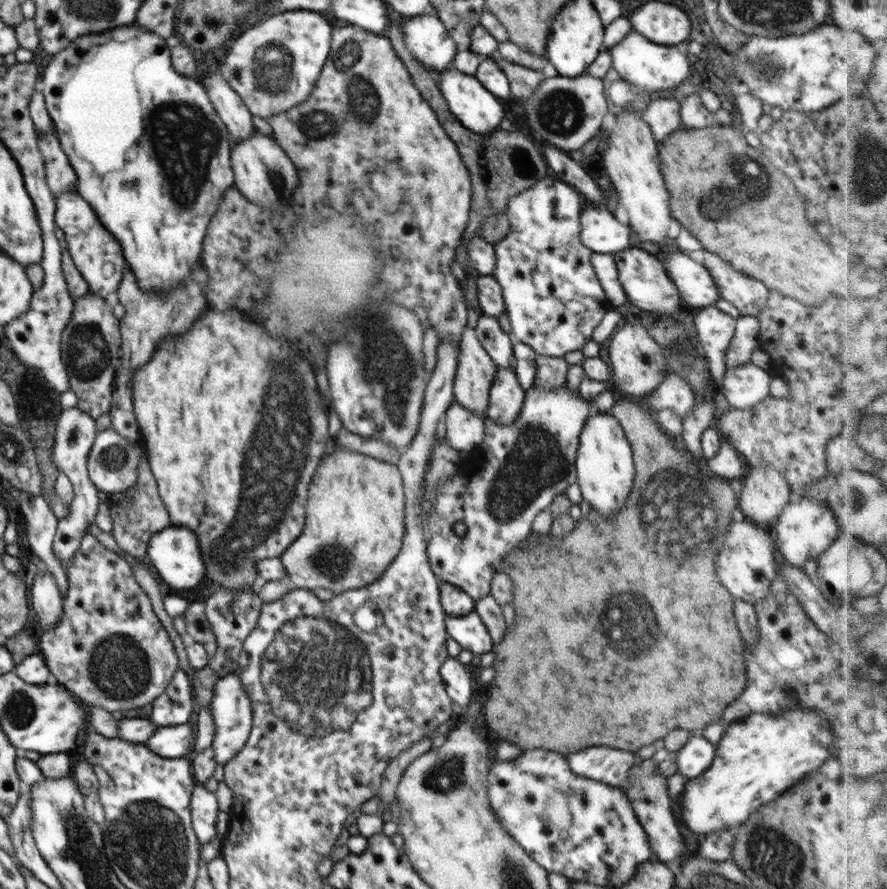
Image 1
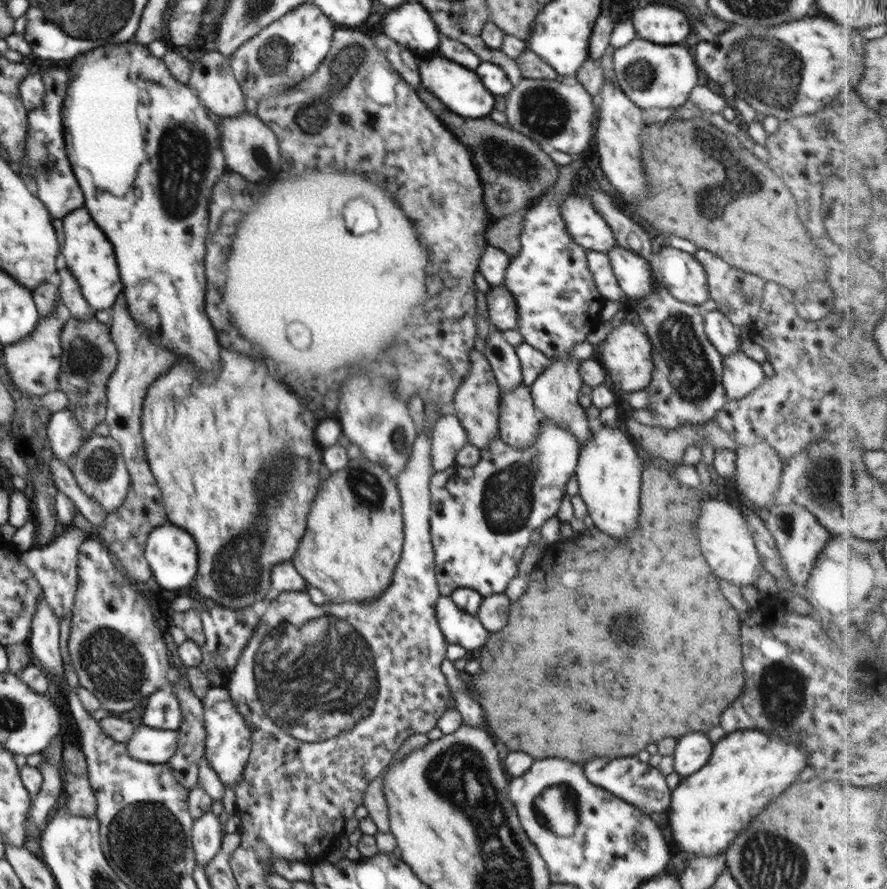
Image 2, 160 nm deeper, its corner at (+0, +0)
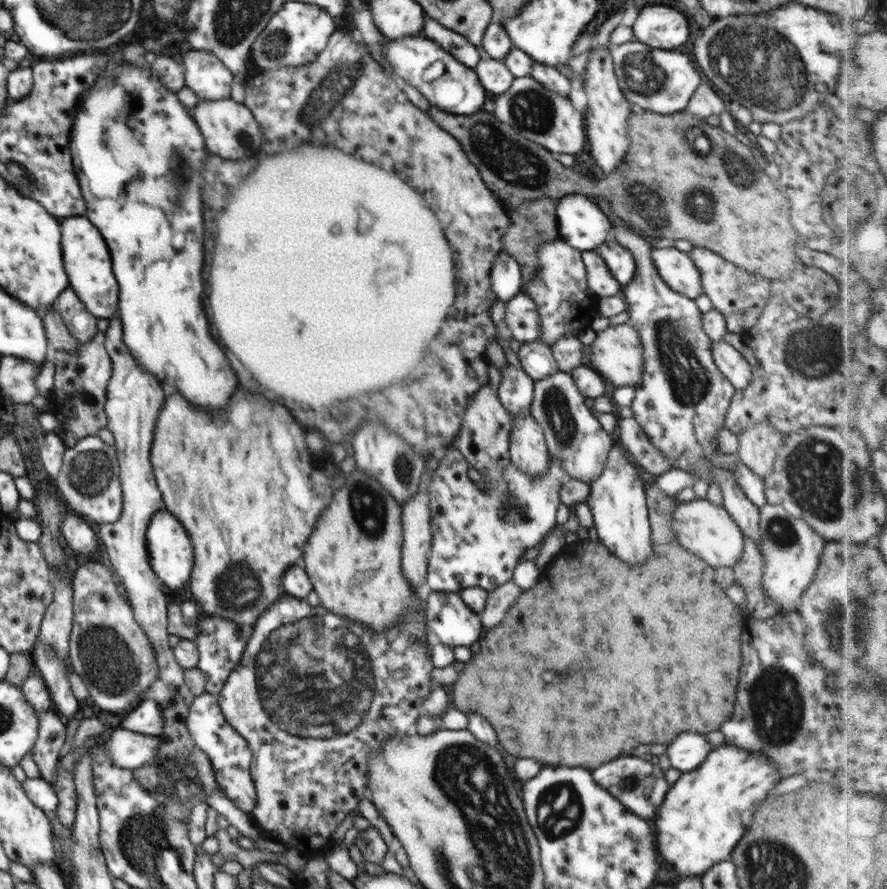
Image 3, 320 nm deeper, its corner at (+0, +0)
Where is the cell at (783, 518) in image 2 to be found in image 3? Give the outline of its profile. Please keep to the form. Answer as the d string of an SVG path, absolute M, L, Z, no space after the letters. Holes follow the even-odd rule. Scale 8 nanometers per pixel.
M767 502L759 507L759 513L759 551L764 559L761 588L775 602L778 610L794 611L804 591L814 580L826 542L806 521L787 514L779 505Z

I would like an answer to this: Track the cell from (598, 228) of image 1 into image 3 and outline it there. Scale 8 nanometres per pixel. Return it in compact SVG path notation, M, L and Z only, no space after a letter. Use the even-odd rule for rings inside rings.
M571 194L557 200L556 218L559 237L582 253L612 237L612 224L588 196Z

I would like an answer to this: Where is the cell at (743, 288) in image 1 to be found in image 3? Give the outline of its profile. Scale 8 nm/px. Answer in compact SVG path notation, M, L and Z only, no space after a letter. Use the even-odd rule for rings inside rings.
M704 247L693 248L689 255L700 272L703 293L710 298L713 308L725 316L727 330L734 331L734 334L746 333L758 322L771 297L768 279L749 274L737 267L733 261L729 262Z

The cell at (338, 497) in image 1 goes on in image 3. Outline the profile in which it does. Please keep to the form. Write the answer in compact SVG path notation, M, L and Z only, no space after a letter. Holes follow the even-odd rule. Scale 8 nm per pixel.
M356 467L350 476L346 475L346 485L344 488L340 488L333 494L331 503L325 508L325 511L320 515L320 518L316 521L314 530L307 540L307 543L303 548L303 555L301 556L299 563L305 568L307 575L309 576L310 582L312 583L313 590L318 594L320 599L320 605L322 605L328 613L334 615L344 616L349 621L354 621L358 625L370 629L372 633L376 631L376 634L386 633L386 629L394 627L400 623L402 615L412 609L415 606L415 592L411 587L411 584L406 580L403 570L401 569L401 548L402 548L402 505L395 501L395 498L382 488L382 485L371 478L370 475L366 474L363 470L359 470Z

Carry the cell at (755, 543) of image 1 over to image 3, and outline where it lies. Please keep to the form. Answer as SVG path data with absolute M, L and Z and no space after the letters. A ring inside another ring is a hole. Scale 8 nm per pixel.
M707 499L679 501L671 516L673 516L671 527L674 529L676 541L679 541L681 548L687 549L714 568L720 565L733 568L737 564L743 553L744 534L724 507L714 505Z

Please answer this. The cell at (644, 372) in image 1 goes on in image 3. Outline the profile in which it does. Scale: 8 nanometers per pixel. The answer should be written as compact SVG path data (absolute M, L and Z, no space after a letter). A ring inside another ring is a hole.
M630 323L609 326L596 332L592 345L590 364L601 376L619 386L636 386L642 380L643 373L643 348L638 331Z

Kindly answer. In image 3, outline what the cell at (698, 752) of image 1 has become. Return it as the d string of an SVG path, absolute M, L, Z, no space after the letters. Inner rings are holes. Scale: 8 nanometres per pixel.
M682 732L678 734L678 738L672 740L672 744L668 744L665 753L668 755L672 768L677 768L683 773L690 773L706 761L713 749L704 736L694 732Z

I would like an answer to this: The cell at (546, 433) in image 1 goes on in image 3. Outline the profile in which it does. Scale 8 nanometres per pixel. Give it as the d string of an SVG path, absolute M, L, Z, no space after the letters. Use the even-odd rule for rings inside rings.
M458 448L445 451L444 458L439 461L429 486L430 526L432 531L432 548L429 553L427 583L432 591L456 593L463 588L480 587L488 592L493 591L504 581L513 578L513 570L522 562L528 548L538 546L556 523L556 512L560 506L560 489L566 481L561 458L549 454L549 469L542 478L530 478L513 463L507 466L501 480L492 482L485 477L488 491L481 491L468 477L469 464Z

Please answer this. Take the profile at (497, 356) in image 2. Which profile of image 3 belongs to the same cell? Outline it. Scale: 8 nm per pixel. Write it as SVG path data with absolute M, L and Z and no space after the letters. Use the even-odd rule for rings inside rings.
M508 362L502 370L502 377L497 395L502 406L510 413L510 417L529 414L535 381L524 370Z

